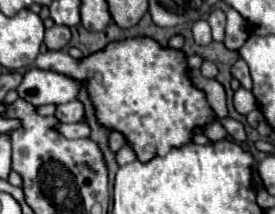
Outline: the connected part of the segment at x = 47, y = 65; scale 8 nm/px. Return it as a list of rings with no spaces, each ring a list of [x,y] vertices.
[[[152,37],[114,41],[82,59],[74,59],[66,51],[46,51],[36,57],[36,67],[62,73],[86,85],[96,121],[108,131],[122,133],[142,163],[192,143],[194,133],[216,119],[206,93],[190,83],[184,51],[162,47]]]

